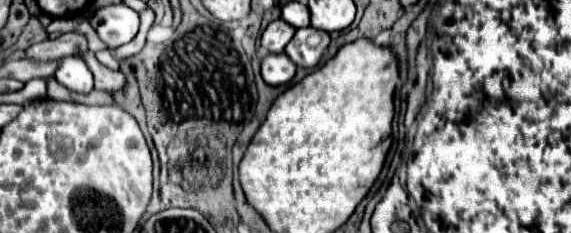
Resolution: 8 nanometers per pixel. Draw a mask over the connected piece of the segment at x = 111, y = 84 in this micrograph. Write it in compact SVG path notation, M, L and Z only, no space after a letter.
M91 50L77 52L77 56L81 56L85 60L85 64L89 66L89 70L93 72L97 90L119 90L125 86L125 76L121 72L115 72L115 70L109 70L107 66L103 66Z

